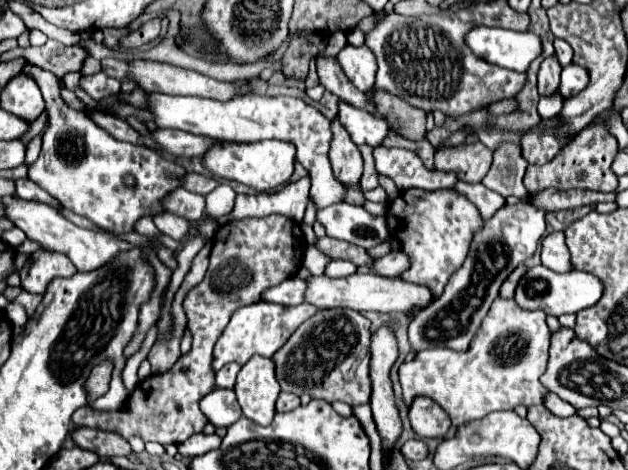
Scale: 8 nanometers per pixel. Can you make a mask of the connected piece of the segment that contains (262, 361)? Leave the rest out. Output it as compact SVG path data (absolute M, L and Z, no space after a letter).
M262 356L250 358L238 372L234 392L242 414L260 426L268 426L274 418L274 404L280 394L274 362Z

